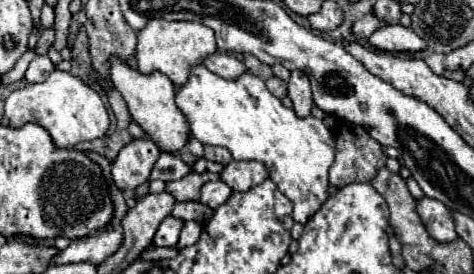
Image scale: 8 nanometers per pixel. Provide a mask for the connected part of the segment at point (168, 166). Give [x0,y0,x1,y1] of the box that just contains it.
[150,152,192,182]

